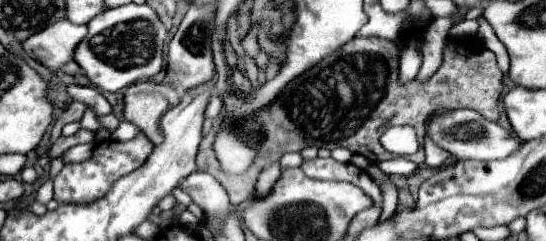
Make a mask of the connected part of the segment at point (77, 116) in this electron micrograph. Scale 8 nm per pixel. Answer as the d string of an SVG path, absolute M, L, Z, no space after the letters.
M71 102L71 104L67 106L67 110L59 116L59 120L53 124L53 128L61 130L67 122L77 122L77 120L81 120L81 116L83 116L85 110L87 110L87 106L79 104L79 102Z

